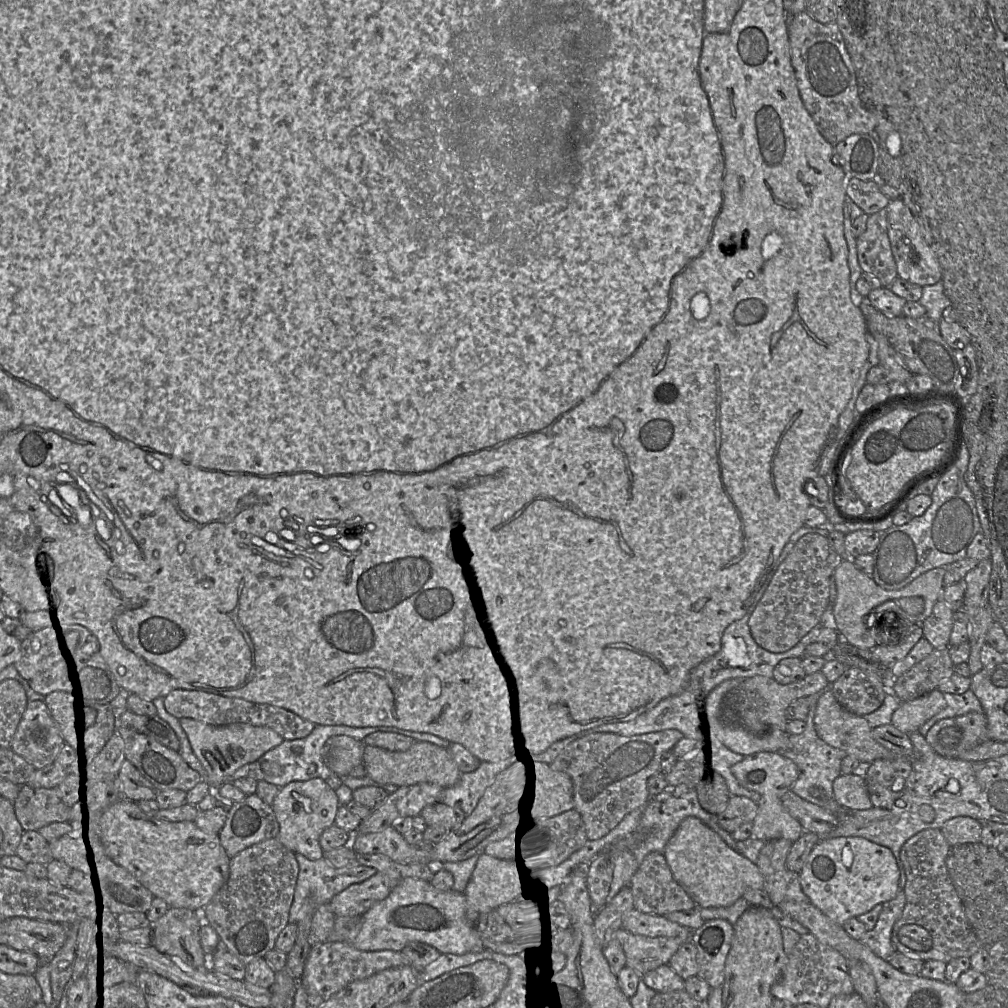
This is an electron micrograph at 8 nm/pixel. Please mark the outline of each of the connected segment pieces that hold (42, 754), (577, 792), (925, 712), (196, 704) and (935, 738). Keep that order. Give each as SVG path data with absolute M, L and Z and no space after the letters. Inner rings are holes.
M42 700L28 701L8 748L34 768L53 763L64 741Z
M663 730L634 736L613 733L591 733L572 741L552 761L552 766L567 773L573 783L574 808L580 814L588 840L594 841L606 836L623 818L643 806L650 798L648 779L660 772L660 762L664 753L672 750L683 738L678 730Z
M935 689L930 693L910 701L904 701L893 713L891 724L901 732L909 735L931 717L946 707L944 694Z
M174 689L165 696L165 707L174 717L192 718L213 726L246 723L271 728L286 740L307 737L316 724L297 714L273 705L253 703L242 698L226 697L201 690Z
M970 712L944 718L931 727L925 736L925 740L938 755L946 758L958 758L963 752L988 740L986 717L984 713Z

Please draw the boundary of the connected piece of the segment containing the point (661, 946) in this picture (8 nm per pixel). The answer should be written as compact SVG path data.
M622 927L613 933L613 938L623 947L626 966L644 976L662 965L669 965L678 949L690 941L691 932L684 929L676 937L650 938L632 934Z

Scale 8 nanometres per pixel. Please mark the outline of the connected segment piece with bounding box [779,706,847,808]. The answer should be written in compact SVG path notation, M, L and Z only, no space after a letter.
M812 706L811 715L807 716L806 729L801 734L789 735L791 750L780 751L783 756L791 759L799 768L800 775L792 785L791 790L799 797L823 808L823 801L810 794L811 787L819 787L828 798L834 799L833 784L835 779L841 775L841 763L847 753L824 742L817 734L814 726L814 715L816 706Z

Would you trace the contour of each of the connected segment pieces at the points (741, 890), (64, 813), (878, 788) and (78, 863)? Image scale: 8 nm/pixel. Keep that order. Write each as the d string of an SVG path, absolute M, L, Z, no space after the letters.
M687 817L679 824L662 854L675 880L698 907L729 907L742 898L747 889L764 889L764 878L758 866L730 848L697 817Z
M20 786L13 801L15 816L24 831L38 831L55 822L70 820L70 809L58 797L54 788Z
M906 755L894 760L877 759L873 761L866 775L866 784L873 807L891 810L895 801L903 795L903 789L911 770L912 759Z
M68 834L61 836L48 842L48 846L51 858L92 879L95 860L89 855L77 835Z

